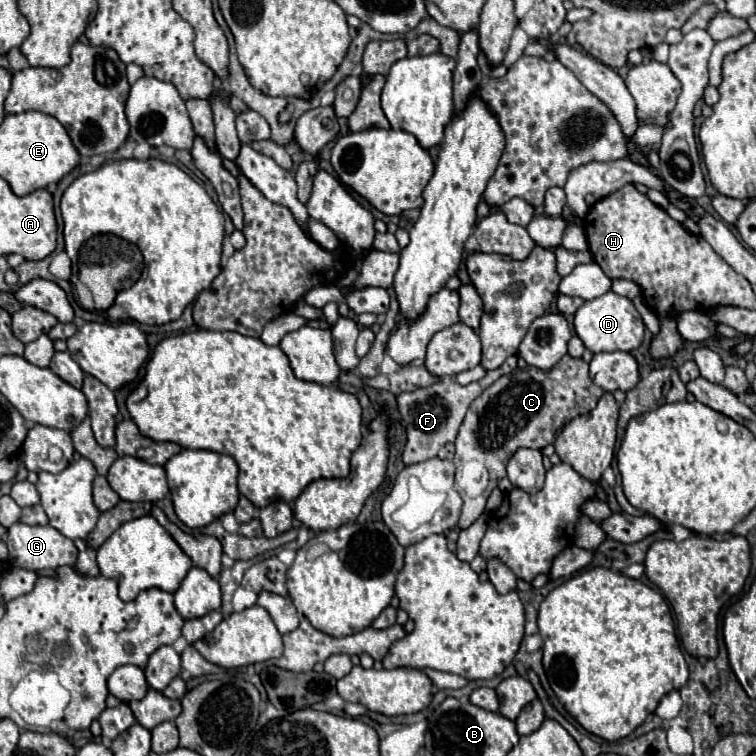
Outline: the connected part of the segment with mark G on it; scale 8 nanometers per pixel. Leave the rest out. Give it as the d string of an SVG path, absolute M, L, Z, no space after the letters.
M16 522L8 528L8 534L4 538L10 556L8 562L10 566L18 566L18 568L28 568L28 570L56 570L60 566L74 566L78 550L74 546L74 542L66 536L62 536L56 528L52 526L28 526L24 522Z

